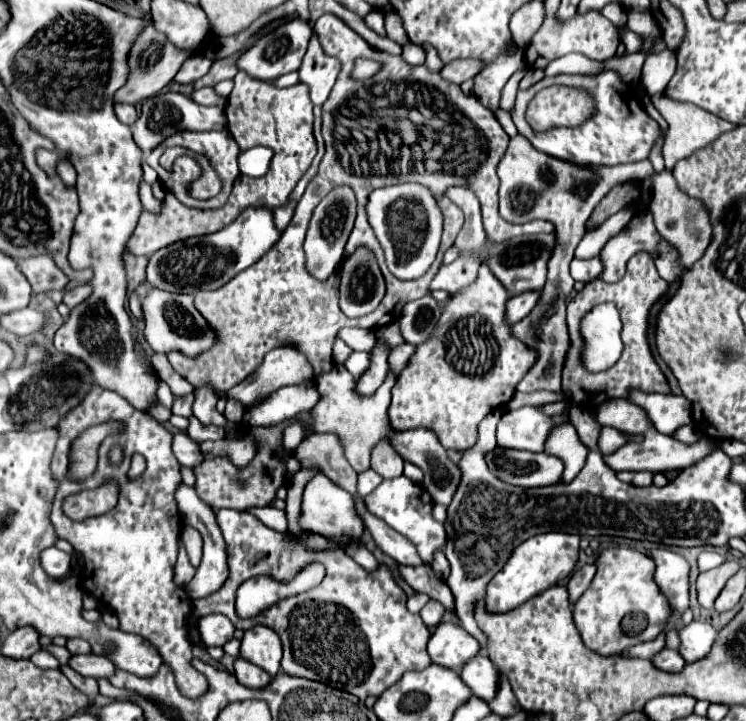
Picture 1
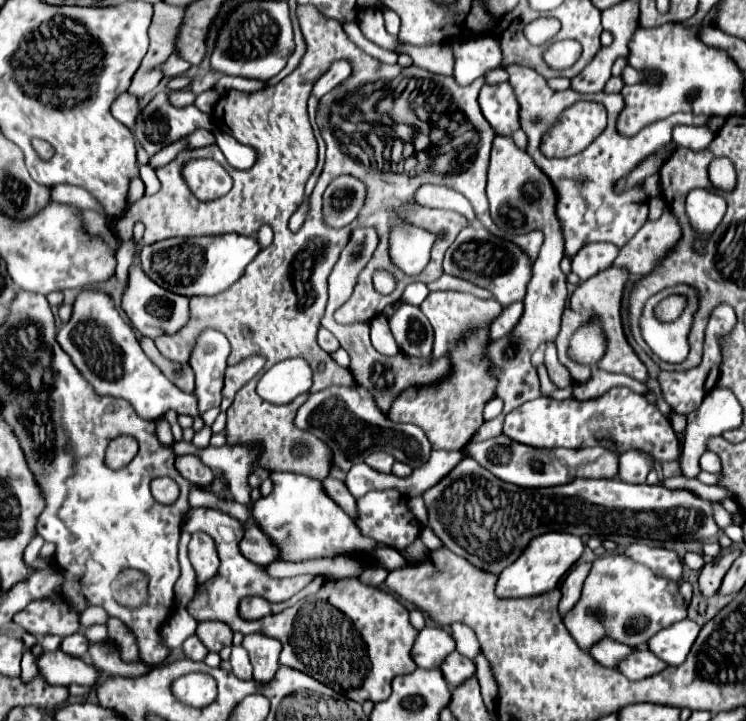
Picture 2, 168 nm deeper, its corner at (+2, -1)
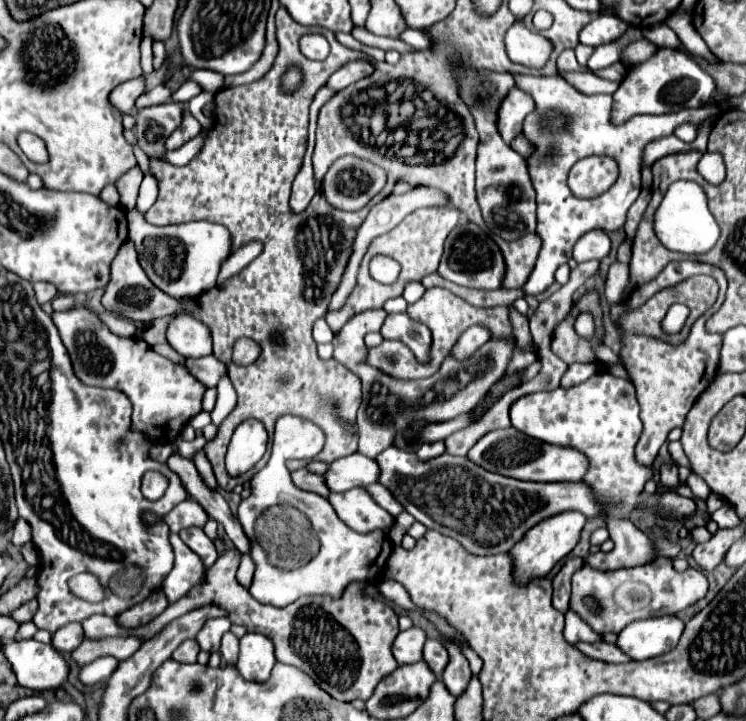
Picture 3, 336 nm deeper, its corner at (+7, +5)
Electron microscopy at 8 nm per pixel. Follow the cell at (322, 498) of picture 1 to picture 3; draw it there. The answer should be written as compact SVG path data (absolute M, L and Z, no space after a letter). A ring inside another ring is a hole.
M282 416L276 422L276 434L272 440L272 456L268 464L250 480L250 488L252 494L240 502L238 506L238 520L246 532L246 536L250 538L252 544L252 558L256 562L256 572L254 572L254 580L252 586L248 588L250 594L260 602L260 604L270 604L270 606L288 606L294 600L298 600L300 596L310 596L310 594L328 594L332 598L340 596L340 592L344 590L346 584L360 580L360 582L376 582L382 576L386 558L392 550L390 538L384 532L368 532L368 534L358 534L352 532L334 512L334 508L330 506L330 502L318 494L300 490L292 478L286 466L286 461L290 459L310 460L314 458L322 446L324 446L324 434L322 430L298 416ZM294 442L294 444L290 444ZM260 478L264 478L264 482L260 482ZM260 488L262 494L256 494ZM276 504L290 504L294 508L298 508L302 514L308 516L310 524L312 524L312 532L316 532L320 548L314 556L308 556L308 560L300 560L298 564L284 564L280 562L274 564L268 556L268 552L256 544L256 534L254 534L254 524L260 518L260 514ZM324 508L324 510L322 510Z

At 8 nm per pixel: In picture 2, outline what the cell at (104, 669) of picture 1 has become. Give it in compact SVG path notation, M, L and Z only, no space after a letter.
M61 650L55 652L43 652L37 660L39 676L45 678L49 686L93 686L97 682L97 670L89 664L85 664L81 658L69 656Z

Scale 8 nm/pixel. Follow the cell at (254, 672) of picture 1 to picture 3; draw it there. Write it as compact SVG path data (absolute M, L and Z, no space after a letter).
M226 632L222 636L222 648L220 648L222 658L228 664L236 664L238 662L238 638L232 632Z

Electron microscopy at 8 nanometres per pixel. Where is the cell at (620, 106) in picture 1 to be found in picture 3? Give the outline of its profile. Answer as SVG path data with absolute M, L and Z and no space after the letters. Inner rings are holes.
M512 74L518 88L522 88L526 94L530 94L536 102L536 112L530 114L524 120L524 136L528 142L536 148L532 156L528 156L528 170L530 178L536 190L538 200L538 236L542 238L542 250L536 262L536 268L532 270L528 282L522 286L528 296L542 294L552 282L554 282L554 270L562 264L566 264L572 256L572 246L580 236L584 236L590 230L604 230L614 232L620 230L626 222L628 208L636 202L640 194L640 162L642 162L642 150L648 142L668 136L674 132L678 124L684 122L710 122L716 120L718 106L716 104L704 104L700 108L686 108L680 112L670 112L662 116L634 116L634 120L628 120L628 124L612 126L610 124L610 108L612 108L612 96L608 94L594 94L586 96L578 92L572 84L568 84L562 76L530 76L530 74ZM546 110L560 110L570 116L570 128L566 132L542 132L538 126L540 114ZM586 156L610 156L618 164L618 180L610 186L604 194L596 198L576 198L572 190L566 184L570 168Z

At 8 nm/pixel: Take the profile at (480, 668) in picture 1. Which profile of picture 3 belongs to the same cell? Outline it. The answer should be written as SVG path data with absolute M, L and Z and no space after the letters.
M428 640L428 644L424 646L424 660L432 668L432 672L436 672L436 676L442 676L448 664L448 650L440 640Z

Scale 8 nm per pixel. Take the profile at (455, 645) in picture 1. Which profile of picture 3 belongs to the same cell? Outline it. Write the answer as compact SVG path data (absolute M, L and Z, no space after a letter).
M412 626L396 636L392 644L392 654L400 664L414 664L422 660L422 648L426 642L426 634L422 628Z

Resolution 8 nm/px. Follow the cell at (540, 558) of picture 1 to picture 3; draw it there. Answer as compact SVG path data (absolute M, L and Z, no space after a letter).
M562 512L560 516L552 516L544 520L544 524L536 524L532 532L524 534L524 540L512 548L510 556L514 560L514 570L512 578L516 584L530 584L534 578L546 578L548 572L566 556L574 550L574 546L580 540L580 530L584 528L586 516L580 516L580 512Z

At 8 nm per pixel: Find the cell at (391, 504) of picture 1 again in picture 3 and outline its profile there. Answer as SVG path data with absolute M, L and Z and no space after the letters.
M352 488L352 490L344 492L344 494L332 494L328 500L330 500L330 504L334 506L336 514L340 516L340 520L342 520L348 528L352 528L354 532L366 534L366 532L372 532L372 530L376 530L376 528L388 532L388 530L394 526L394 516L390 516L382 506L378 506L376 500L374 500L364 488Z

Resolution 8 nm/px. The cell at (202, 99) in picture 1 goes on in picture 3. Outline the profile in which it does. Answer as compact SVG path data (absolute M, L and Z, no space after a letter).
M160 84L160 86L144 92L144 94L136 100L136 108L146 108L146 106L154 106L154 104L168 102L168 100L170 100L170 94L172 94L172 90L170 90L168 86L164 86L164 84Z

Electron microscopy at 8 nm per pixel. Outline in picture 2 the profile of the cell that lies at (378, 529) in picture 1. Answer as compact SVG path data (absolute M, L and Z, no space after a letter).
M325 478L325 480L321 482L321 486L323 486L325 494L329 494L329 498L331 498L335 504L339 504L351 518L357 516L355 498L349 494L349 490L345 490L347 486L345 486L341 480L337 480L337 478Z

